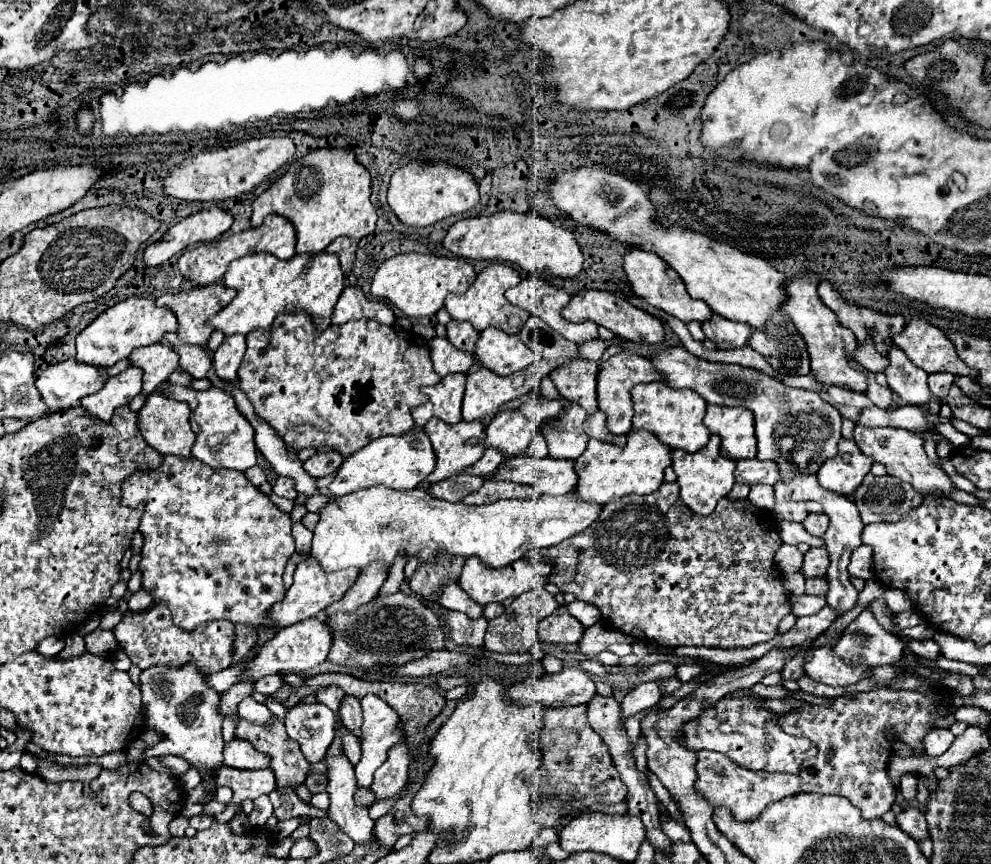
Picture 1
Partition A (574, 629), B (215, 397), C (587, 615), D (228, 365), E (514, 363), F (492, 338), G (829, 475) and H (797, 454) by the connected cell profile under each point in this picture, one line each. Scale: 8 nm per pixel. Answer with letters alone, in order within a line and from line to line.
A
B
C
D
E F
G
H

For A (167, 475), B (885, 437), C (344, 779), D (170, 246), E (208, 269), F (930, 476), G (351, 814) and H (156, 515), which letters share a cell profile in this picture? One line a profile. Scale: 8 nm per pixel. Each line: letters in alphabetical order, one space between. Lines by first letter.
A H
B F
C G
D
E

